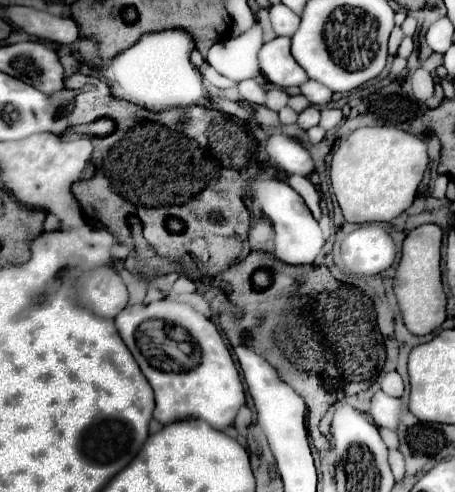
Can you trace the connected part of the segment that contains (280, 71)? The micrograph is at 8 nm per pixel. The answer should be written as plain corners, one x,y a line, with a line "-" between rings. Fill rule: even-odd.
279,36
263,44
259,62
265,78
277,86
299,86
309,80
307,72
303,72
303,68
291,56
291,38
287,36

